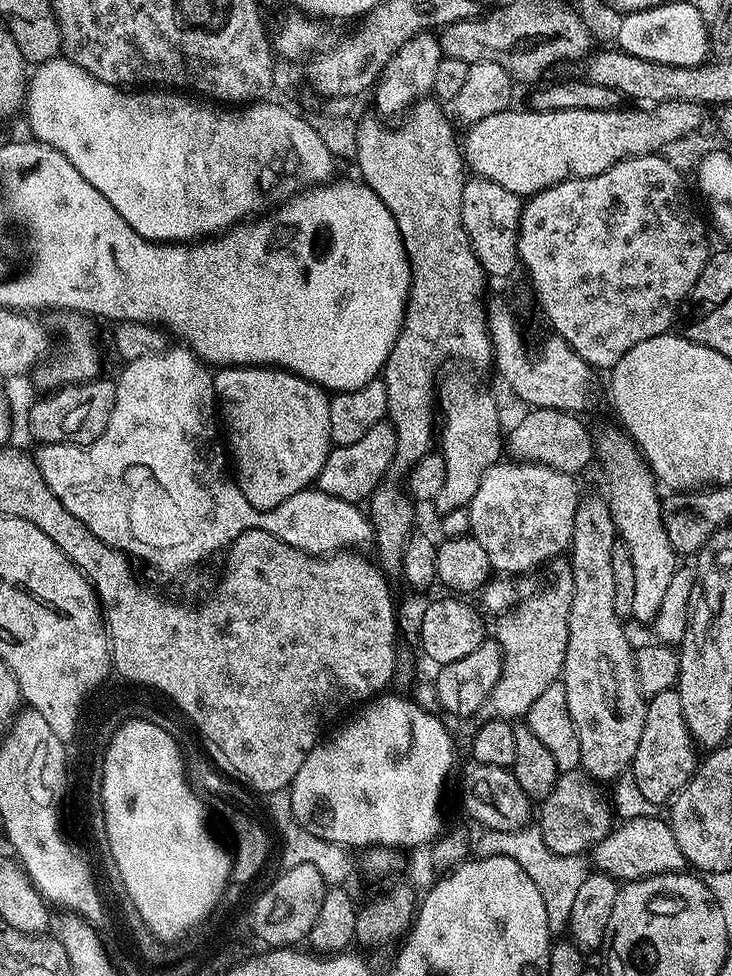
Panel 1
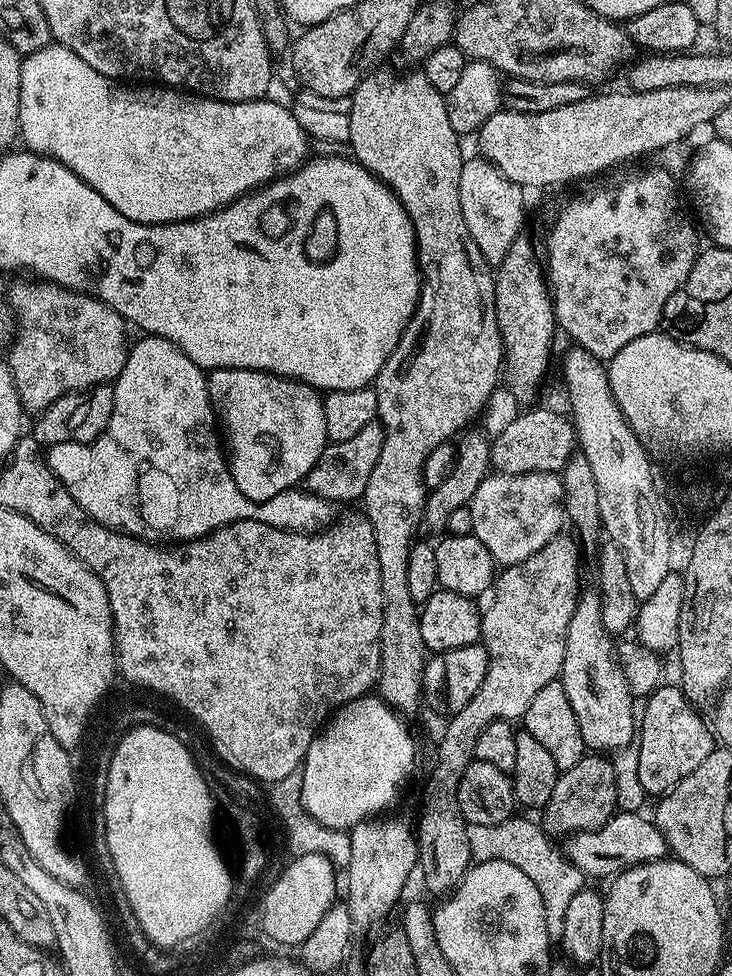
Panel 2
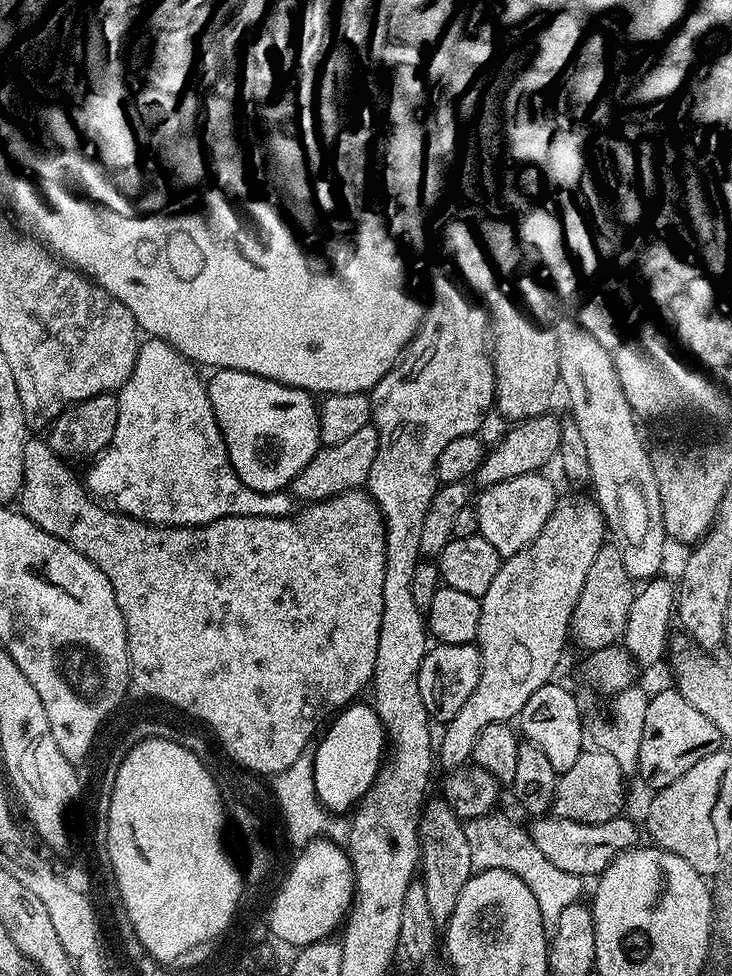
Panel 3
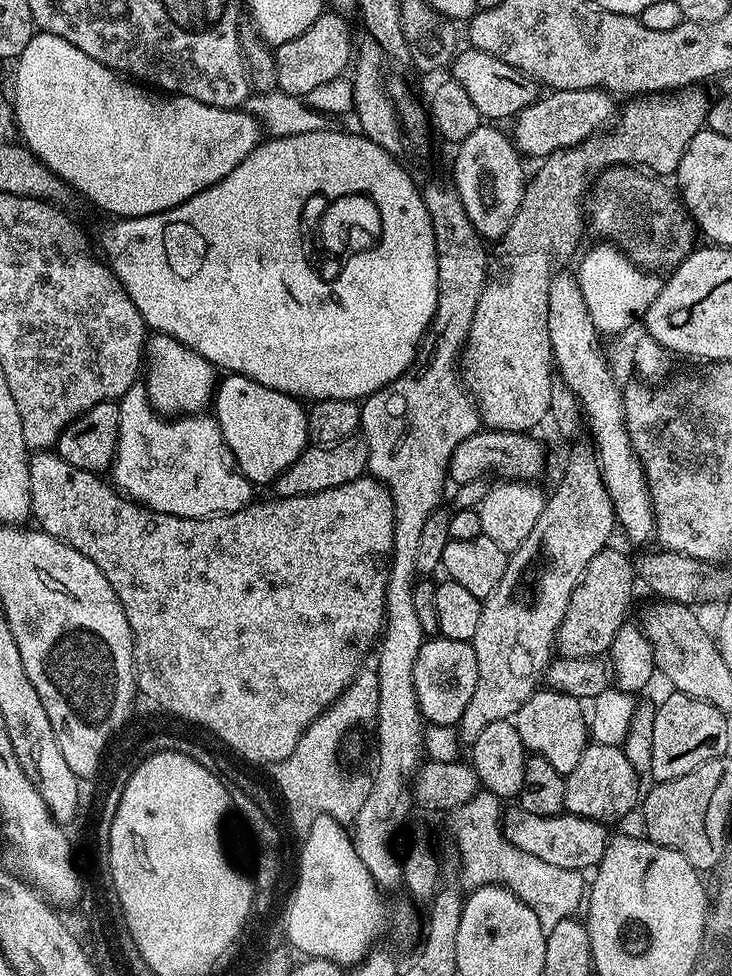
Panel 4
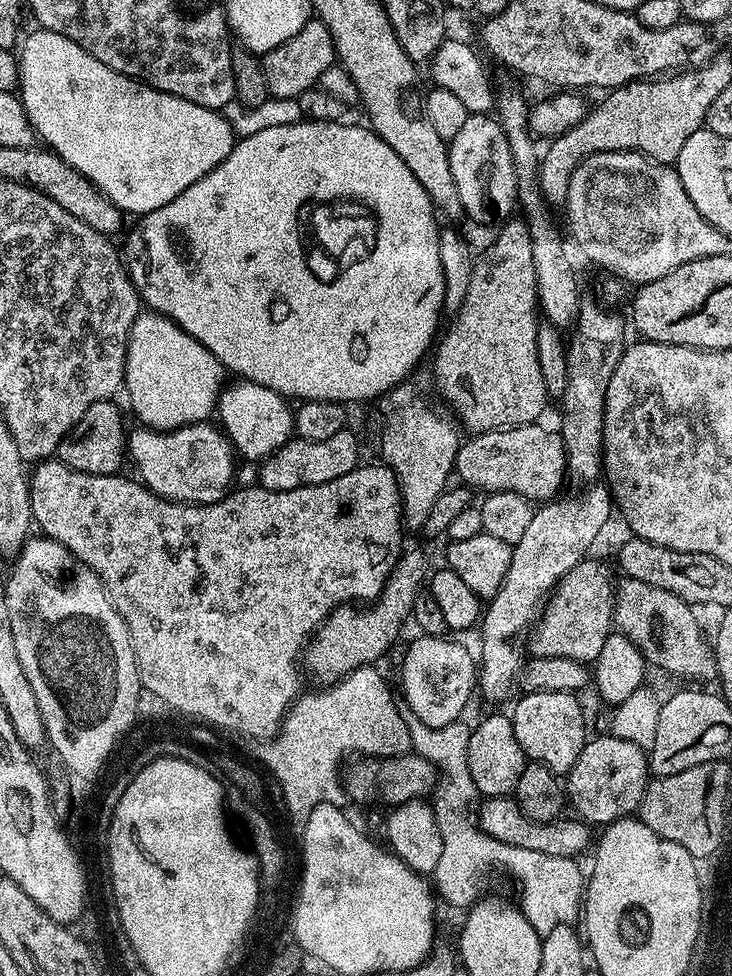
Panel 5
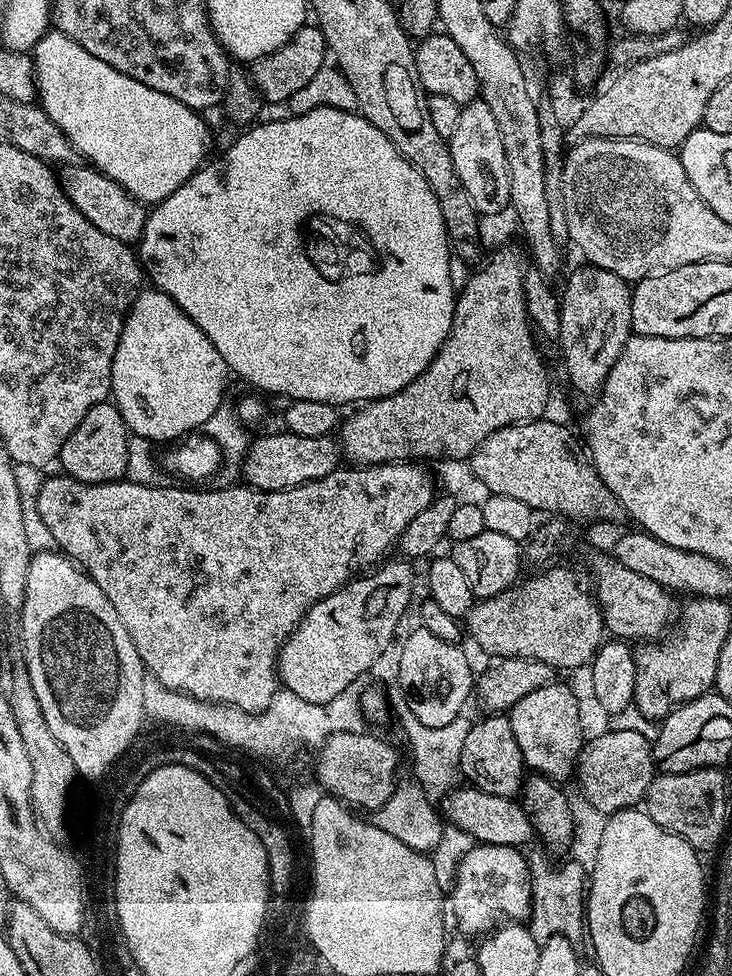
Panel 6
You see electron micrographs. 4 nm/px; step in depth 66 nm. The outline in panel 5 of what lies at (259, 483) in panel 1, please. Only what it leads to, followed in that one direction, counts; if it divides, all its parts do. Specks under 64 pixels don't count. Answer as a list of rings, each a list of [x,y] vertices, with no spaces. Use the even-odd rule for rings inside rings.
[[[236,378],[233,381],[233,384],[225,383],[220,393],[218,401],[219,427],[239,455],[241,452],[248,460],[262,462],[293,439],[293,405],[274,390],[261,384],[255,384],[253,380]]]

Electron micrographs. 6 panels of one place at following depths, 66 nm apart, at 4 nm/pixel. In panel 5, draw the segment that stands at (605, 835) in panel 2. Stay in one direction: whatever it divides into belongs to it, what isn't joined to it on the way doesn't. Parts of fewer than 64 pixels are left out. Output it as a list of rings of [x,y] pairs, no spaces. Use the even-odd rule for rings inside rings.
[[[493,796],[485,799],[478,808],[478,821],[480,828],[491,838],[496,838],[509,846],[522,847],[527,850],[536,850],[541,854],[579,857],[579,852],[584,852],[594,840],[594,832],[585,821],[579,818],[564,820],[557,818],[550,822],[532,820],[520,809],[515,799],[506,796]],[[592,832],[593,836],[592,836]],[[592,840],[592,841],[591,841]]]

